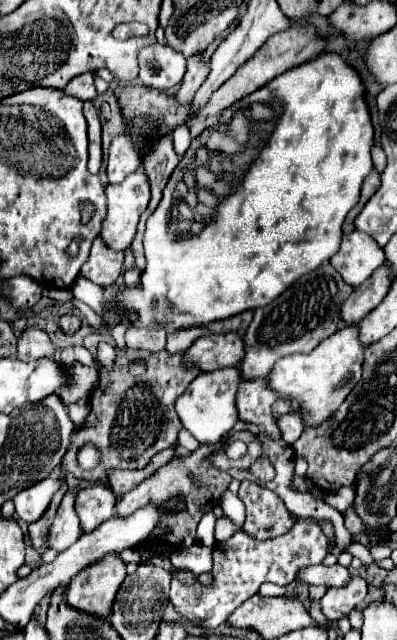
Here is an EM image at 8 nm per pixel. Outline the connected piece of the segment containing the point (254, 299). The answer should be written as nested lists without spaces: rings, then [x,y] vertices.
[[[323,53],[275,79],[289,79],[291,85],[285,99],[285,113],[281,115],[277,129],[271,133],[265,149],[245,173],[241,185],[219,203],[215,217],[201,229],[199,235],[171,239],[169,233],[173,194],[178,183],[183,181],[183,165],[189,165],[195,159],[195,151],[202,147],[199,138],[191,142],[189,151],[171,175],[159,207],[147,219],[143,241],[147,269],[141,275],[143,287],[141,291],[125,289],[115,299],[121,309],[119,313],[125,319],[135,321],[137,327],[153,325],[155,307],[161,303],[161,297],[165,297],[177,311],[197,317],[201,325],[213,319],[225,319],[227,315],[237,315],[239,311],[265,307],[291,283],[311,273],[323,261],[331,259],[335,251],[339,251],[345,215],[357,205],[361,183],[373,171],[371,147],[375,145],[375,131],[365,101],[363,79],[337,53]]]

